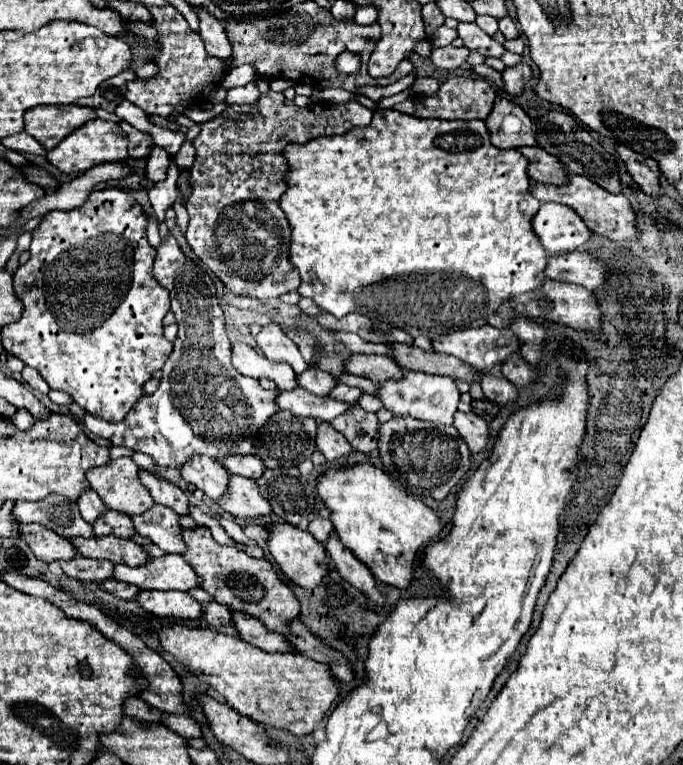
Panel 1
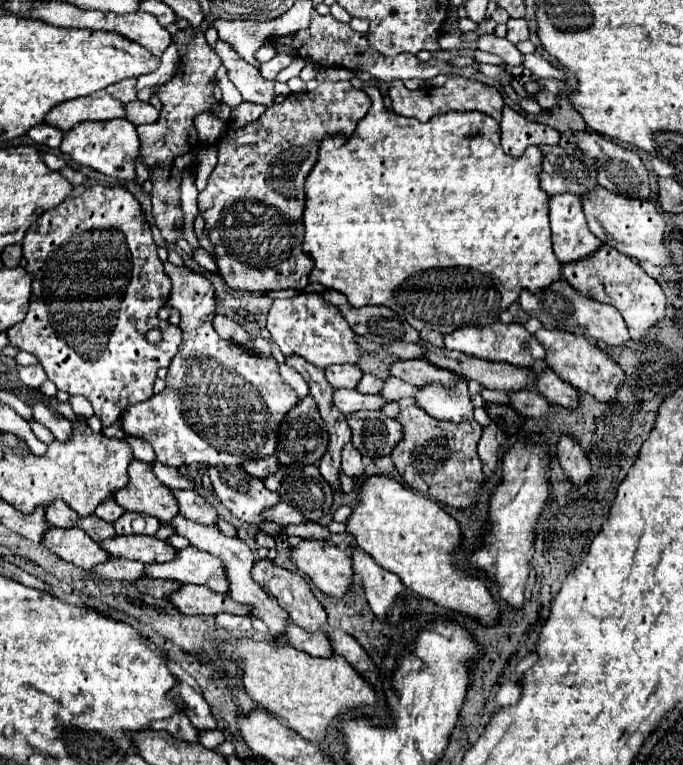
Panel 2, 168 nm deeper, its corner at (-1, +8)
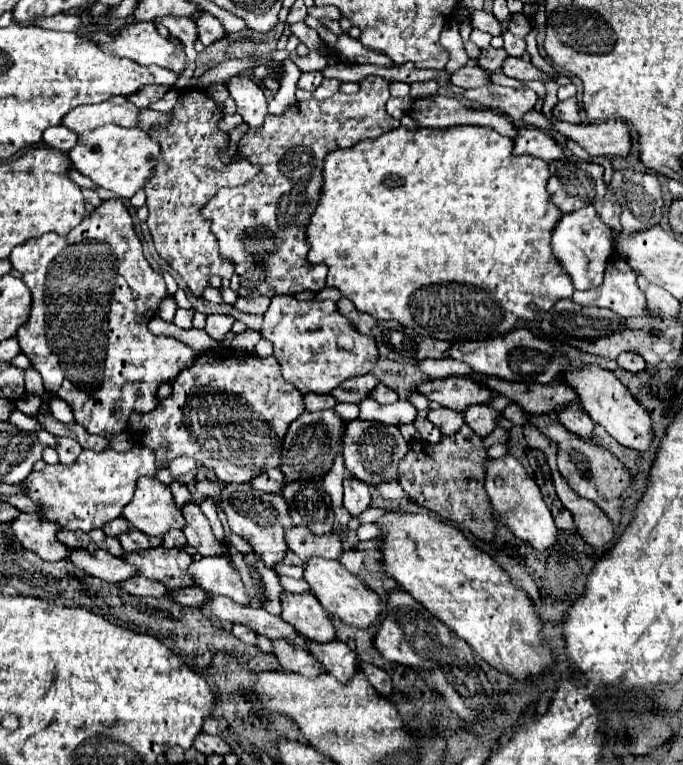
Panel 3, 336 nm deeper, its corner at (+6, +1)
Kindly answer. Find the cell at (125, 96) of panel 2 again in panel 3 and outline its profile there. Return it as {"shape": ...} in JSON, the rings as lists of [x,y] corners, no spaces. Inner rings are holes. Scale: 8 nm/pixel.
{"shape":[[[147,85],[147,87],[141,87],[139,91],[135,91],[133,95],[127,95],[127,99],[137,107],[147,107],[147,105],[155,103],[157,99],[161,99],[165,91],[169,91],[167,85]]]}

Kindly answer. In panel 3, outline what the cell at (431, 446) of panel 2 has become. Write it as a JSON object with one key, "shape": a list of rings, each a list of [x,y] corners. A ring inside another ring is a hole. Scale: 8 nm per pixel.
{"shape":[[[467,425],[451,437],[443,435],[439,443],[411,441],[409,451],[399,461],[399,485],[417,505],[453,521],[455,525],[463,525],[475,537],[489,541],[495,523],[493,507],[483,489],[483,459],[487,459],[483,441]]]}

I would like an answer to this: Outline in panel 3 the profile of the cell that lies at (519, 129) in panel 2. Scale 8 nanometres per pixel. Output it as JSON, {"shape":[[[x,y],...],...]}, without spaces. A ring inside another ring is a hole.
{"shape":[[[517,127],[517,137],[513,139],[513,155],[533,155],[543,161],[551,161],[561,159],[565,153],[547,131]]]}

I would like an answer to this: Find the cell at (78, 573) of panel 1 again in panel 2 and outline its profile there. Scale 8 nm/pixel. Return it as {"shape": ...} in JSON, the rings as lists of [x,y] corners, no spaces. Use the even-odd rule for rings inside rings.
{"shape":[[[112,558],[106,564],[100,564],[94,568],[94,572],[108,580],[120,580],[120,582],[136,582],[144,578],[144,566],[134,560],[122,560]]]}

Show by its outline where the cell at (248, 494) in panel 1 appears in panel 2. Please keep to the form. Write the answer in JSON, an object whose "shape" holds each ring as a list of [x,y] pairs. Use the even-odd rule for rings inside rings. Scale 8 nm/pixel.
{"shape":[[[278,504],[278,508],[272,508],[272,510],[266,510],[264,512],[264,516],[266,516],[266,520],[268,522],[276,522],[278,526],[288,526],[288,524],[302,524],[302,522],[308,522],[304,516],[302,516],[302,512],[298,512],[296,508],[292,508],[292,506],[288,506],[288,504]]]}

